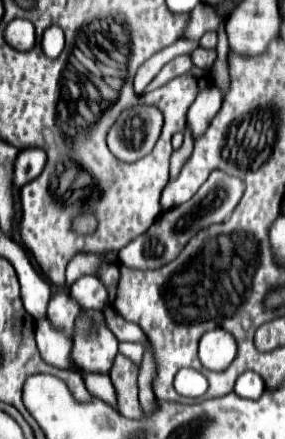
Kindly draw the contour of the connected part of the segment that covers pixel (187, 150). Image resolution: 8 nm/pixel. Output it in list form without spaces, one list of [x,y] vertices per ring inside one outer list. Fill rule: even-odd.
[[[185,129],[183,131],[183,135],[185,135],[185,141],[183,141],[183,145],[173,153],[173,157],[171,157],[171,177],[175,177],[177,173],[179,173],[179,169],[181,169],[181,165],[185,163],[185,159],[191,155],[191,147],[193,147],[193,135],[189,133],[189,129]]]

